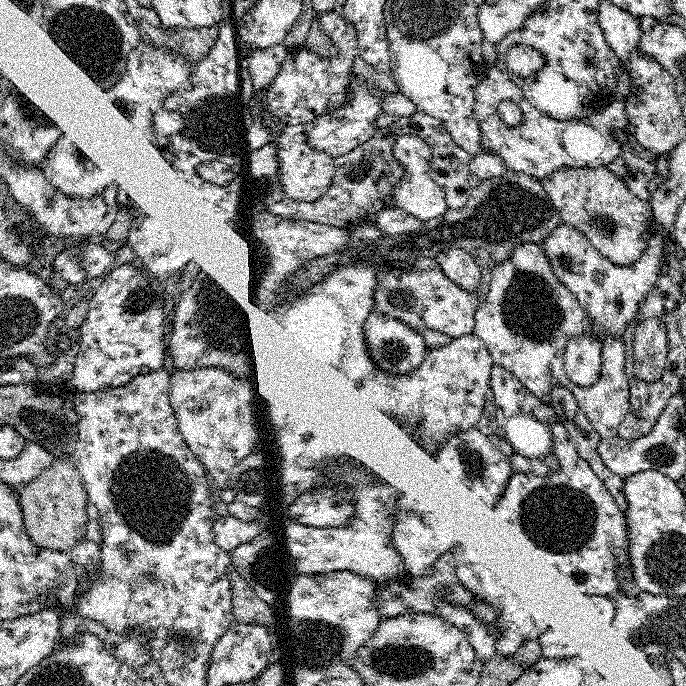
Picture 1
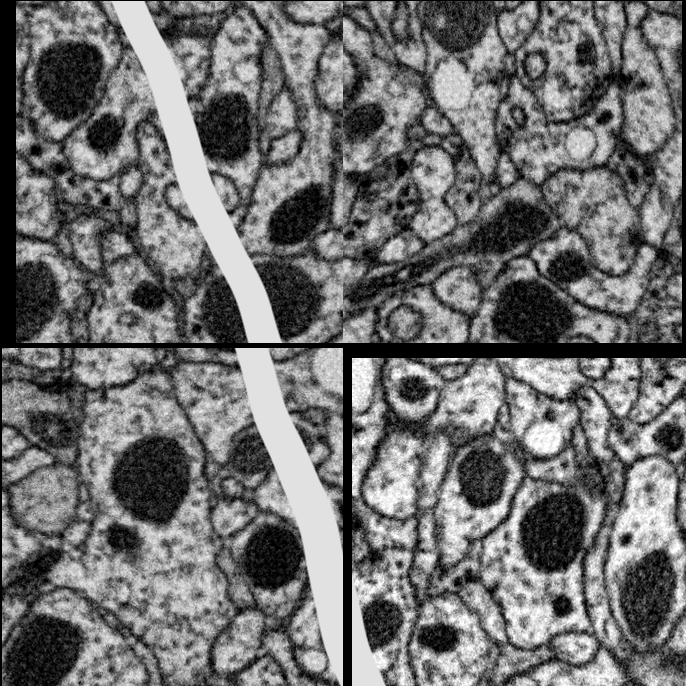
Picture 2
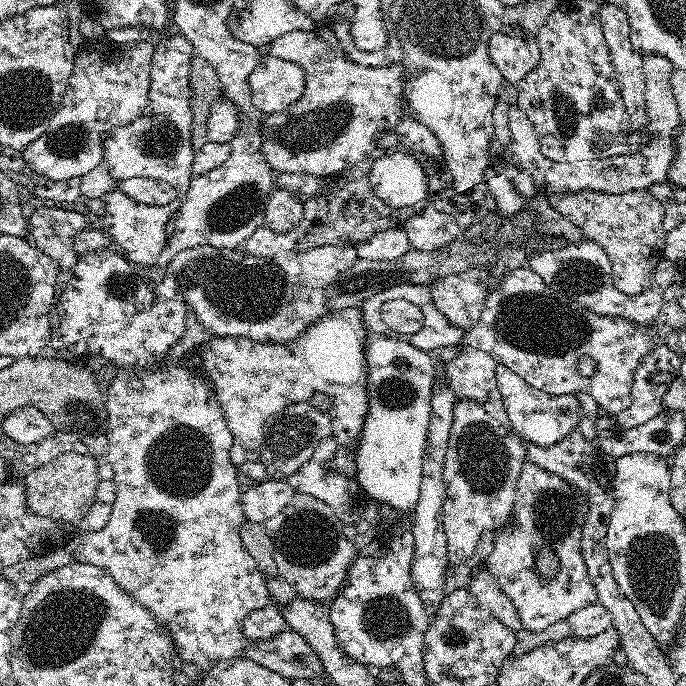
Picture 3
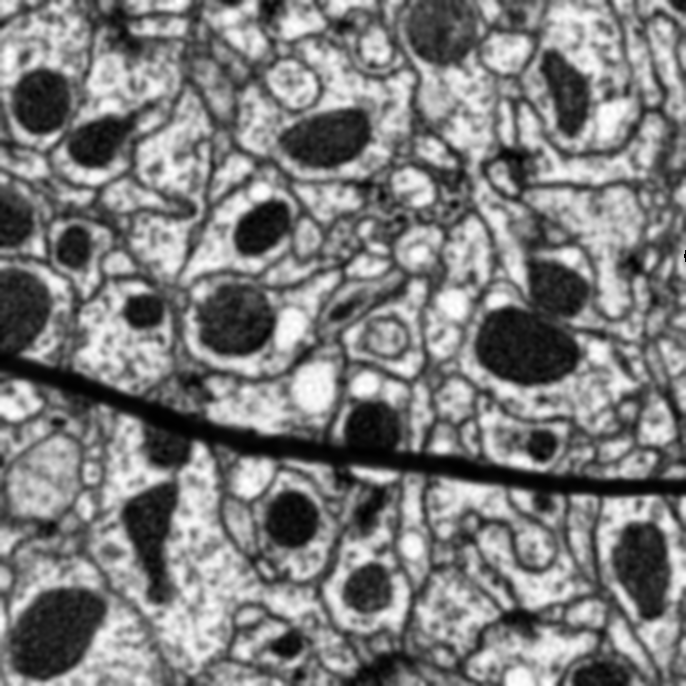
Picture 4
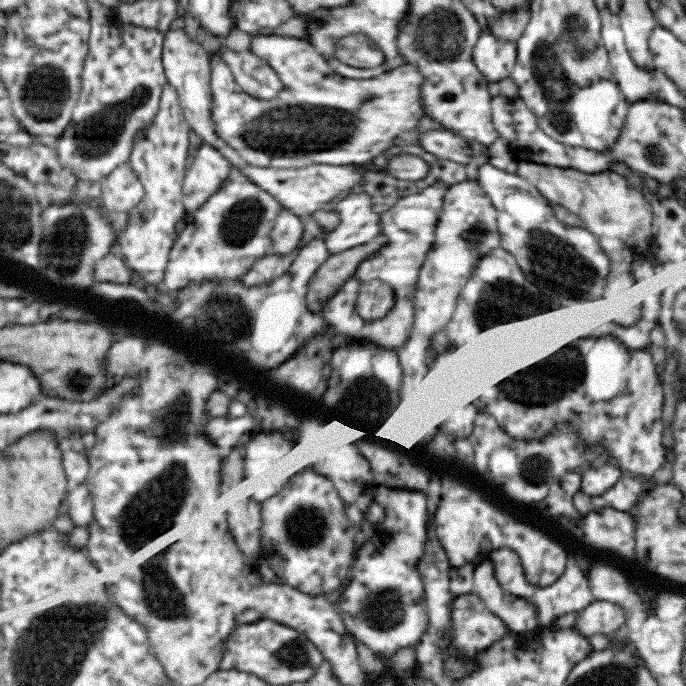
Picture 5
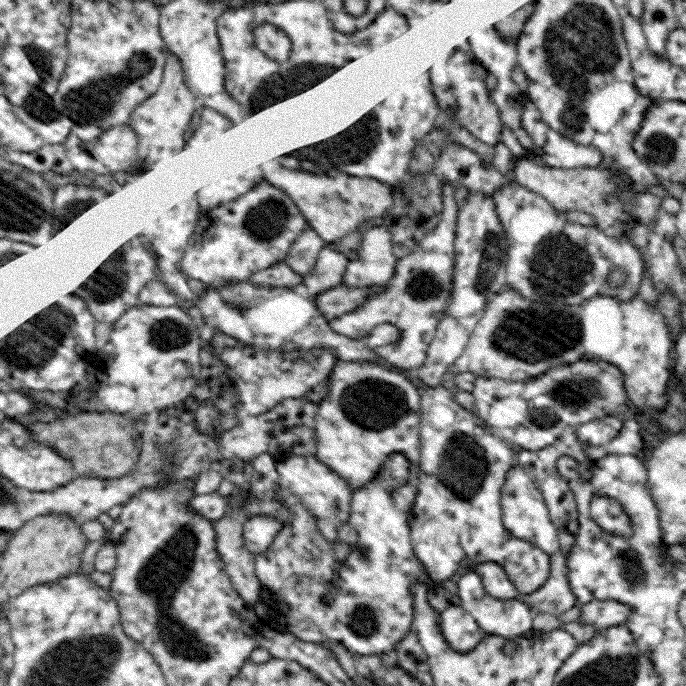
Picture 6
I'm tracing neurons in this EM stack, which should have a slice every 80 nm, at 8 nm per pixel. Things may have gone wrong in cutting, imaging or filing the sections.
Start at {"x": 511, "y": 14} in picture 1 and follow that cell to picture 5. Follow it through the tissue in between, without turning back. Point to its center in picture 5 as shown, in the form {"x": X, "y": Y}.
{"x": 497, "y": 60}

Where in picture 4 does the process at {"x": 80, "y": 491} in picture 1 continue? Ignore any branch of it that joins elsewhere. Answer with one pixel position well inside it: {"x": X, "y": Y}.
{"x": 43, "y": 484}

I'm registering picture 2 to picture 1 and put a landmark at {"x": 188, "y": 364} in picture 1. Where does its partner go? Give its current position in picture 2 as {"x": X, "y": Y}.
{"x": 187, "y": 356}

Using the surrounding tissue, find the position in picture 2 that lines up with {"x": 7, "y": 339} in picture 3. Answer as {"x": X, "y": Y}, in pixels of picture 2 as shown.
{"x": 17, "y": 353}

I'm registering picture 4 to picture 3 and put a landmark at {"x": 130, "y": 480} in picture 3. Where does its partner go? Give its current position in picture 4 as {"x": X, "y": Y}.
{"x": 119, "y": 459}

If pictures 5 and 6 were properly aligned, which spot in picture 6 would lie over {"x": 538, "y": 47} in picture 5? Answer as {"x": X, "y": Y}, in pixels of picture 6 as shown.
{"x": 550, "y": 38}

